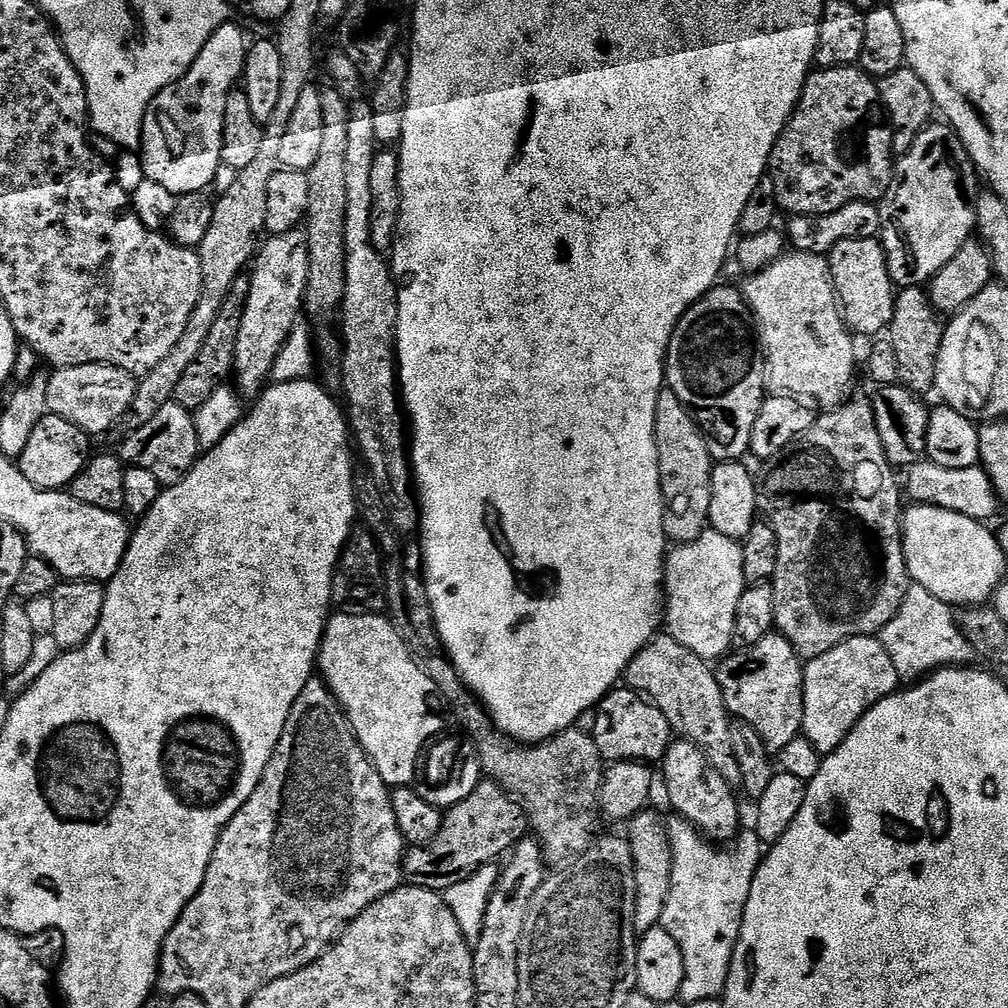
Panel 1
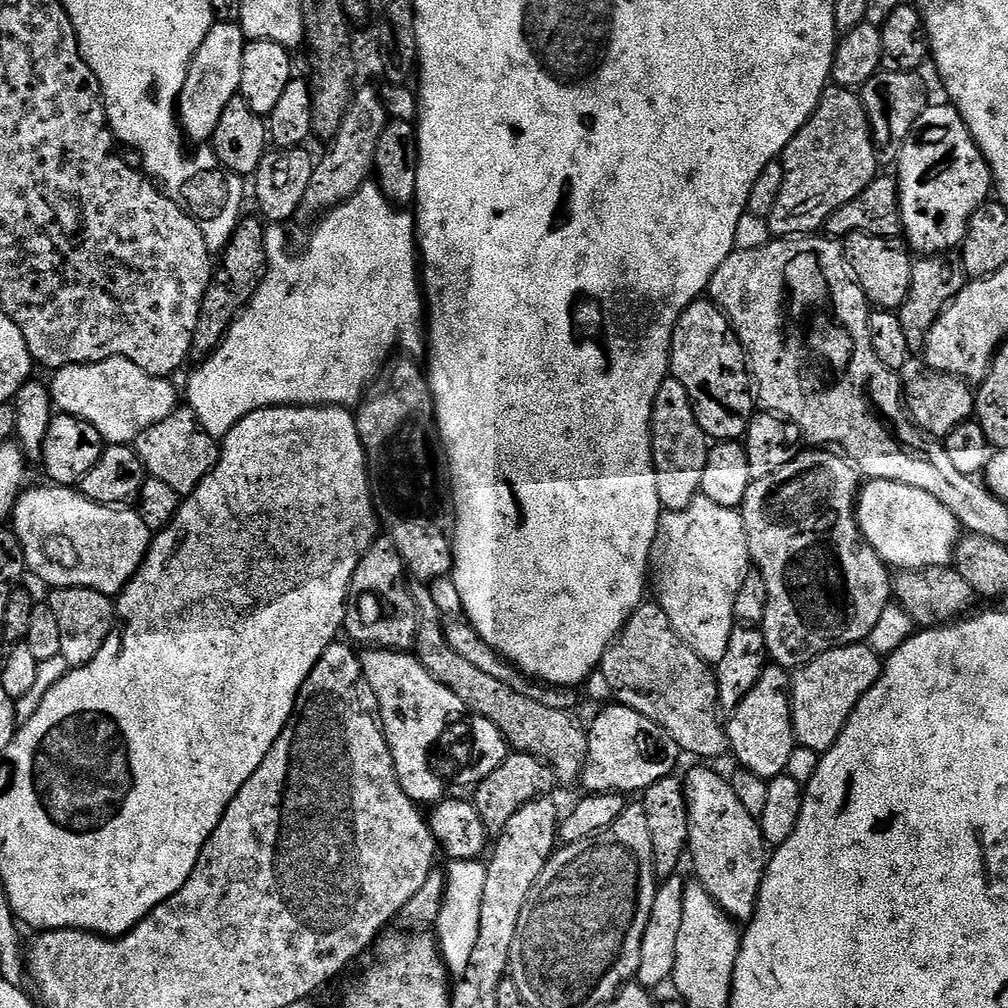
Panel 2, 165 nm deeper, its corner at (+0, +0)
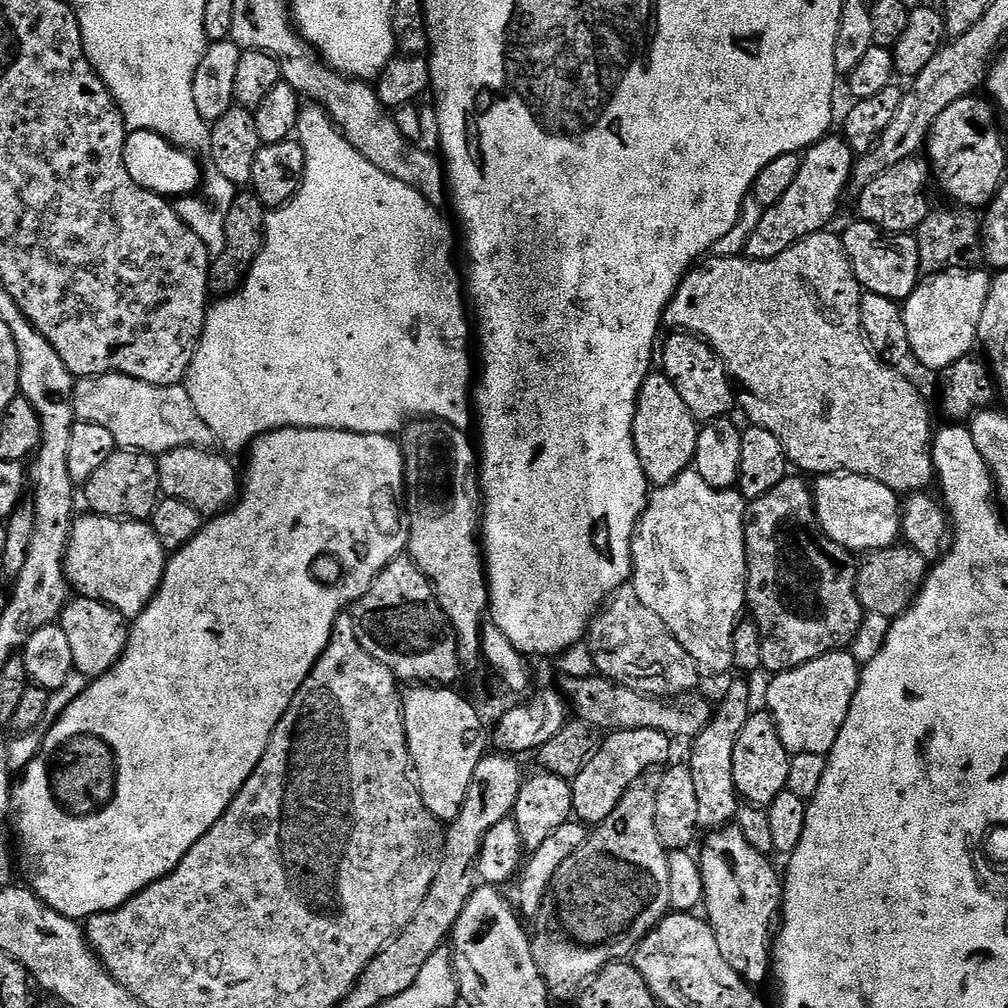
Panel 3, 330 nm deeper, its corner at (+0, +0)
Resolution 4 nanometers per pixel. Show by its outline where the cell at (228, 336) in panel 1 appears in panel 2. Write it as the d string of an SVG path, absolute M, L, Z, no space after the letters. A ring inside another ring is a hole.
M255 215L247 216L236 221L232 241L219 257L218 267L204 295L192 343L193 349L200 351L201 348L204 354L211 353L220 345L232 321L247 308L248 303L252 301L252 295L259 290L260 283L264 281L264 273L268 271L268 251L264 241L265 221Z

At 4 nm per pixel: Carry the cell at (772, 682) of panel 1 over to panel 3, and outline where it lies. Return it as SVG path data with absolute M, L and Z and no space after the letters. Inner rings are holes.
M753 711L749 715L746 726L738 734L738 742L734 742L734 786L741 797L744 796L749 805L767 806L778 798L778 794L788 787L790 774L790 754L782 746L767 711Z

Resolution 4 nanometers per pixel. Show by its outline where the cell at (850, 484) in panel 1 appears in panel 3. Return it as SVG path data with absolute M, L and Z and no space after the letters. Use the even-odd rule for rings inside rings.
M792 474L774 490L762 494L758 499L747 505L744 514L744 541L748 551L748 599L747 611L752 611L751 619L760 629L760 663L763 671L768 674L788 672L799 664L810 662L814 658L824 656L828 652L835 652L851 645L860 623L865 618L865 611L856 596L855 567L848 565L850 553L841 544L835 544L827 539L824 548L792 548L792 552L780 552L776 556L776 548L784 548L780 544L780 528L792 536L792 528L800 528L800 524L807 524L812 528L814 524L814 505L812 502L812 488L799 475ZM776 560L784 564L784 560L808 560L808 568L776 568Z

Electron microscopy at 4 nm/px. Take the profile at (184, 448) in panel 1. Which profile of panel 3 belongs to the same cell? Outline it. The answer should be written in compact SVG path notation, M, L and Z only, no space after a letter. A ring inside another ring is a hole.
M175 448L169 452L159 453L156 465L161 493L169 500L186 502L186 506L194 506L194 510L198 510L205 518L227 512L238 499L238 468L235 468L227 459L231 460L227 455L207 448Z

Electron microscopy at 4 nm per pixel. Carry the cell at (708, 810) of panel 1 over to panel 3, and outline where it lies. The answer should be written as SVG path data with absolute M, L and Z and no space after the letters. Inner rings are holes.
M725 826L707 833L704 845L698 851L698 863L704 887L704 899L702 901L702 912L712 927L714 943L718 946L718 954L726 958L726 966L734 970L743 978L744 983L760 986L764 979L769 979L773 971L772 954L774 947L774 921L782 908L782 876L774 865L768 861L769 857L754 850L746 842L739 828Z

